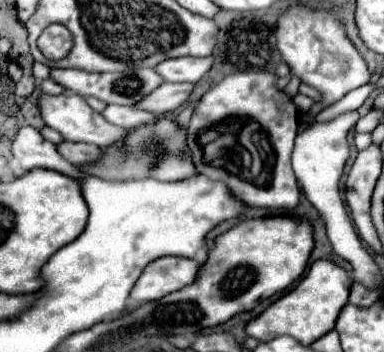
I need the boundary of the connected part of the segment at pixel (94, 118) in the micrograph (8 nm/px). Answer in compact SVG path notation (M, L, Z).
M41 93L39 95L39 113L41 113L41 119L45 121L45 125L57 129L65 141L81 141L81 143L93 143L97 147L109 147L127 135L127 129L107 123L99 113L95 113L87 105L85 97L79 97L79 95L45 95L45 93Z

